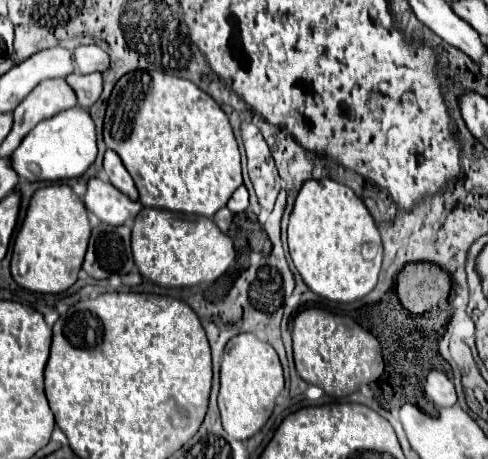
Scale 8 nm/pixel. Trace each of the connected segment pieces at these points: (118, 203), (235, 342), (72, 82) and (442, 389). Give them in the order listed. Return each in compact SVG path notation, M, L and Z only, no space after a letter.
M91 178L87 186L87 194L83 198L89 212L93 212L101 222L109 226L123 226L131 222L143 204L127 198L113 184L103 182L99 178Z
M239 334L231 338L225 346L221 360L221 390L219 390L219 410L223 428L235 440L247 440L257 434L275 408L275 398L285 388L283 368L277 352L271 344L259 340L251 334Z
M93 72L93 74L69 74L67 76L67 84L75 90L77 94L77 100L79 100L79 106L83 108L89 108L93 106L101 92L103 92L103 74L101 72Z
M429 372L427 374L427 382L425 382L425 394L427 398L435 404L435 406L453 406L457 402L457 394L455 394L455 386L453 382L443 374L443 372Z

